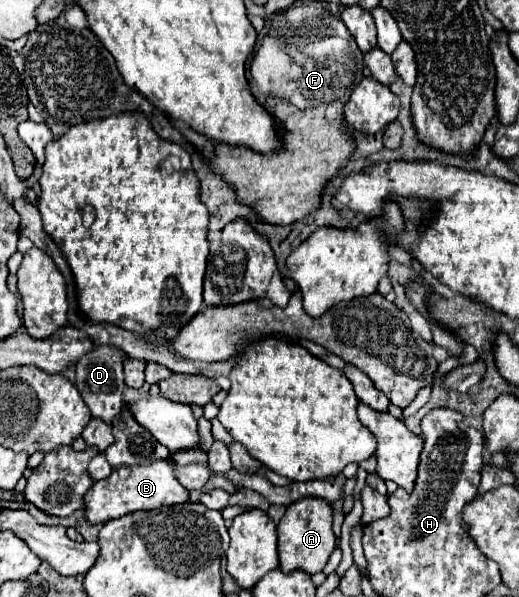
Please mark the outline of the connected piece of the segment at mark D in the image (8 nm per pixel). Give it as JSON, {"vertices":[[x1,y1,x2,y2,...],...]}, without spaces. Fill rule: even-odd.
{"vertices":[[98,347,94,353,88,353,76,365,76,387,88,405,92,417,102,419,104,423,112,423,114,417,122,409,122,389,124,389,124,373,122,373,124,353,116,347]]}

